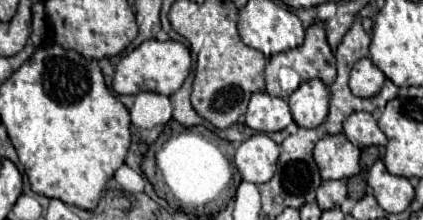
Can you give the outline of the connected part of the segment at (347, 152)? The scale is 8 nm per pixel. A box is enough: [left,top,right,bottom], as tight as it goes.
[313,133,359,179]

